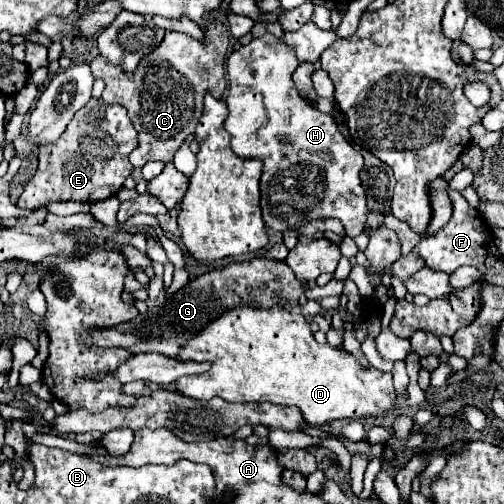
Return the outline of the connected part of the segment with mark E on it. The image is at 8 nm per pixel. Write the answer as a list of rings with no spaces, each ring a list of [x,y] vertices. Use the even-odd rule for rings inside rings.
[[[90,99],[86,107],[82,107],[74,119],[68,123],[64,135],[48,145],[40,147],[38,151],[38,171],[36,175],[26,183],[20,199],[16,201],[18,209],[38,209],[46,207],[52,201],[84,201],[84,203],[96,203],[108,197],[114,197],[118,189],[124,185],[124,179],[130,177],[132,165],[128,161],[128,155],[138,145],[138,133],[132,125],[132,121],[126,115],[126,107],[122,105],[106,105],[102,99]]]

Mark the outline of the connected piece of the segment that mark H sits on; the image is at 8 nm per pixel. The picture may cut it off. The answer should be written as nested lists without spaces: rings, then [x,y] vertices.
[[[264,35],[234,51],[226,61],[230,115],[224,129],[232,135],[236,155],[264,163],[260,205],[266,227],[298,231],[312,219],[336,217],[354,239],[364,233],[368,217],[366,191],[360,181],[364,157],[344,139],[332,115],[318,111],[298,93],[292,81],[296,67],[298,59],[292,47],[274,35]]]

